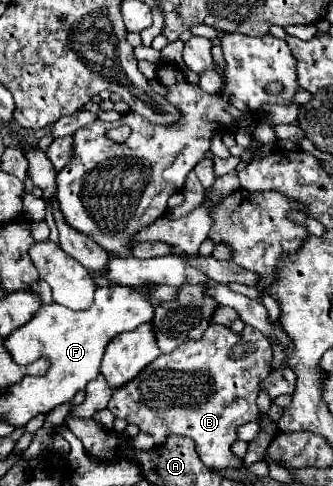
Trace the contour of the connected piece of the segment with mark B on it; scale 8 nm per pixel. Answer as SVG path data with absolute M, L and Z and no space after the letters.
M212 324L198 342L184 342L174 352L158 356L132 382L114 390L108 408L116 418L126 420L128 424L136 424L140 432L150 434L156 446L164 446L170 434L186 436L194 440L200 460L210 470L238 468L242 466L242 460L232 452L232 444L238 440L238 428L242 424L260 420L260 410L256 406L260 392L258 384L272 372L272 354L272 344L260 330L246 326L242 334L234 334L226 326Z

